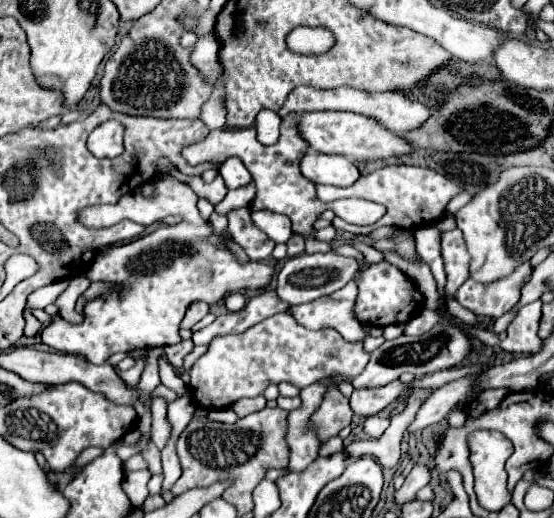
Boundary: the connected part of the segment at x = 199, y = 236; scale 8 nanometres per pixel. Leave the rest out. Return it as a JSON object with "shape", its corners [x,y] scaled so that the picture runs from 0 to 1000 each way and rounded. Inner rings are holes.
{"shape":[[[330,425],[319,436],[287,440],[251,463],[240,463],[222,475],[204,475],[193,490],[175,490],[157,517],[153,533],[171,544],[211,544],[229,548],[233,556],[222,568],[197,568],[193,575],[179,575],[153,587],[153,614],[146,625],[125,625],[117,618],[99,618],[74,641],[74,656],[92,668],[103,680],[114,683],[139,683],[153,687],[164,703],[190,703],[190,695],[208,680],[236,680],[247,672],[276,672],[276,668],[305,668],[327,660],[319,637],[323,622],[334,610],[334,598],[345,583],[366,579],[374,587],[384,587],[399,575],[406,575],[417,564],[435,560],[475,560],[486,552],[493,517],[475,506],[449,506],[446,514],[435,514],[421,490],[399,471],[392,456],[381,452],[381,440],[370,425]]]}

